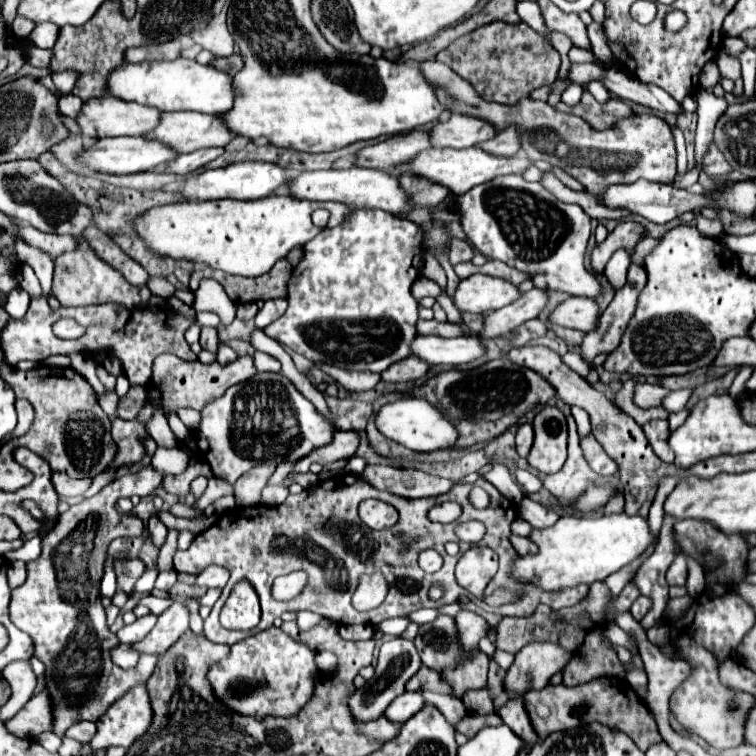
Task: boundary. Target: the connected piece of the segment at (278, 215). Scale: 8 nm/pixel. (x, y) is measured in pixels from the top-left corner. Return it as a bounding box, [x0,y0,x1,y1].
[135,194,353,276]

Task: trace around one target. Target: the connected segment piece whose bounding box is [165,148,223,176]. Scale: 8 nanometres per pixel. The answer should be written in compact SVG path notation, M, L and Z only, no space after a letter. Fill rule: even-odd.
M207 148L207 150L199 150L199 152L191 152L191 154L181 154L173 162L169 162L169 166L165 168L165 174L189 176L197 168L203 168L205 164L209 164L211 160L215 160L221 154L223 154L221 148Z

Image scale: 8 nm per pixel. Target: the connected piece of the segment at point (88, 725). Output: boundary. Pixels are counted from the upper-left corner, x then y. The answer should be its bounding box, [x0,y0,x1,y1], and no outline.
[67,722,97,742]

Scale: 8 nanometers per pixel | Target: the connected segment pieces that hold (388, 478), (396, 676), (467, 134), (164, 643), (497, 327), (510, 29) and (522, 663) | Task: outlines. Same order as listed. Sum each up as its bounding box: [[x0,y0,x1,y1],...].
[[362,465,453,498],[349,638,421,722],[431,114,495,148],[133,602,189,656],[481,288,549,340],[437,22,561,106],[505,642,572,694]]

